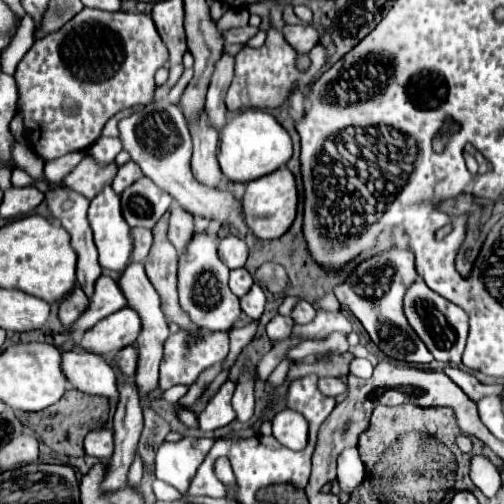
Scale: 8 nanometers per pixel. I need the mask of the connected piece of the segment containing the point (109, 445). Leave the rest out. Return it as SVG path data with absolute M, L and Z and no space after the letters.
M92 430L84 438L84 450L88 456L100 458L100 460L110 460L110 454L114 452L114 434L112 430Z

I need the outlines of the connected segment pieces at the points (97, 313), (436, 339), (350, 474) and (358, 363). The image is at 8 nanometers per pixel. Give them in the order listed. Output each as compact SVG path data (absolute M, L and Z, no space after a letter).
M102 276L94 284L94 294L90 296L88 308L82 312L82 316L70 326L70 332L86 332L92 328L98 320L122 310L126 306L126 298L120 292L116 280L112 276Z
M418 280L410 286L410 290L406 290L404 314L414 332L420 336L420 340L426 344L426 348L432 352L436 360L448 364L460 364L468 336L468 314L460 306L452 304L450 300L430 290L424 280Z
M357 447L344 449L337 459L337 481L340 484L340 492L352 494L360 482L364 480L364 464L360 460Z
M354 358L350 362L350 374L358 376L358 378L370 378L372 376L372 370L374 370L374 366L366 358Z

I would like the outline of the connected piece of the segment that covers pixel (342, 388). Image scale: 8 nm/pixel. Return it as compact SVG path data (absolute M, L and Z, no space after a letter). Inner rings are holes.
M320 378L318 388L320 388L320 392L324 392L326 396L332 396L332 398L336 398L338 394L344 394L348 390L348 386L336 378Z

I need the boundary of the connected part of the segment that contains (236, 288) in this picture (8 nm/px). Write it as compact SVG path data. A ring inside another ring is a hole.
M236 268L236 270L230 270L230 290L236 294L236 296L244 296L250 286L254 284L254 278L248 274L246 268Z

